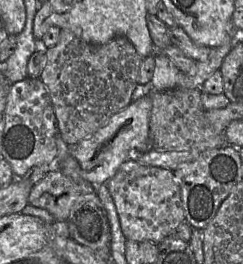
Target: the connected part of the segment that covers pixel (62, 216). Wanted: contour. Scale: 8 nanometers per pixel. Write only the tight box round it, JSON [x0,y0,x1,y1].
[28,169,80,222]

